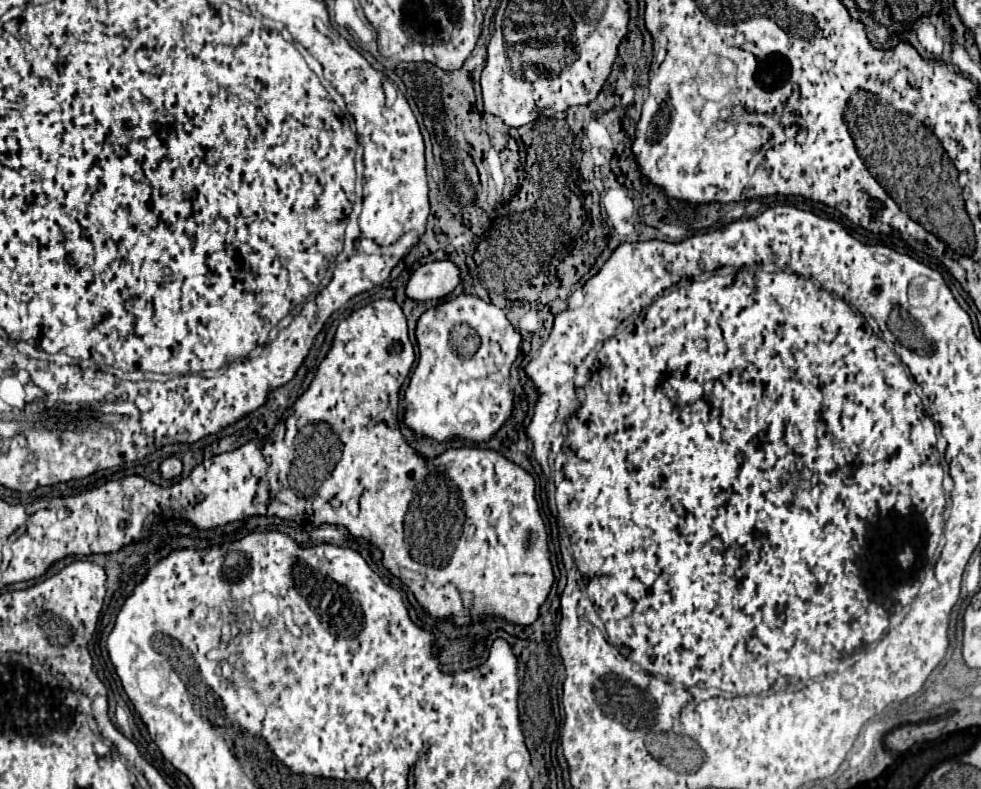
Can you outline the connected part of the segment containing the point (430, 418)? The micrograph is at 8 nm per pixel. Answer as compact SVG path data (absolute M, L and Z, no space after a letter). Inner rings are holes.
M460 294L456 298L450 298L450 300L444 300L432 308L428 308L420 318L418 318L418 324L416 324L416 342L418 342L418 350L420 350L420 356L418 356L418 364L416 364L416 370L410 378L410 384L406 388L406 402L410 404L410 410L406 410L406 426L412 428L418 436L428 436L428 438L436 438L436 440L448 440L448 438L466 438L470 442L484 442L488 440L504 422L506 418L510 416L512 412L512 400L514 400L514 394L512 394L512 388L510 388L510 366L512 362L516 360L518 352L520 352L520 332L506 320L506 314L496 308L494 304L488 304L484 302L482 298L478 296L470 296L470 294Z

